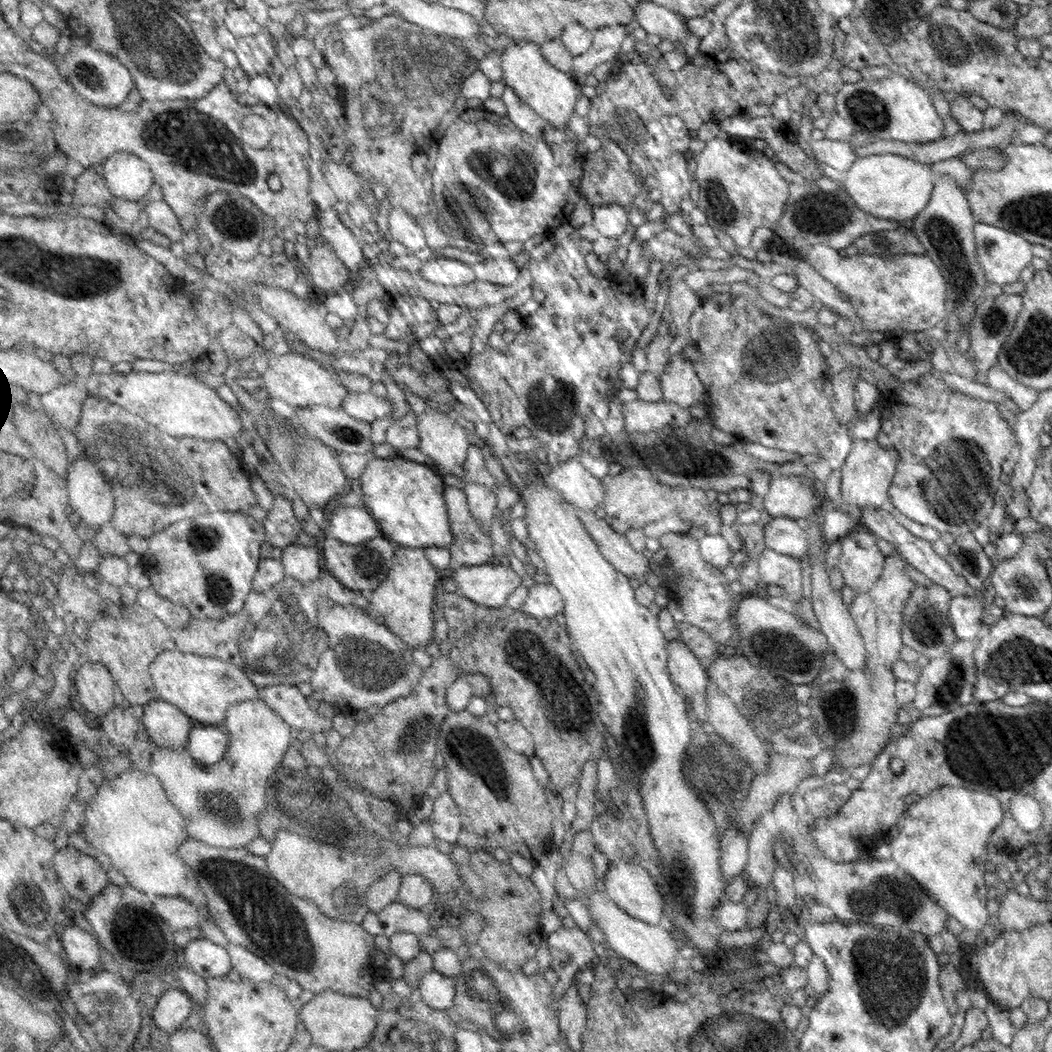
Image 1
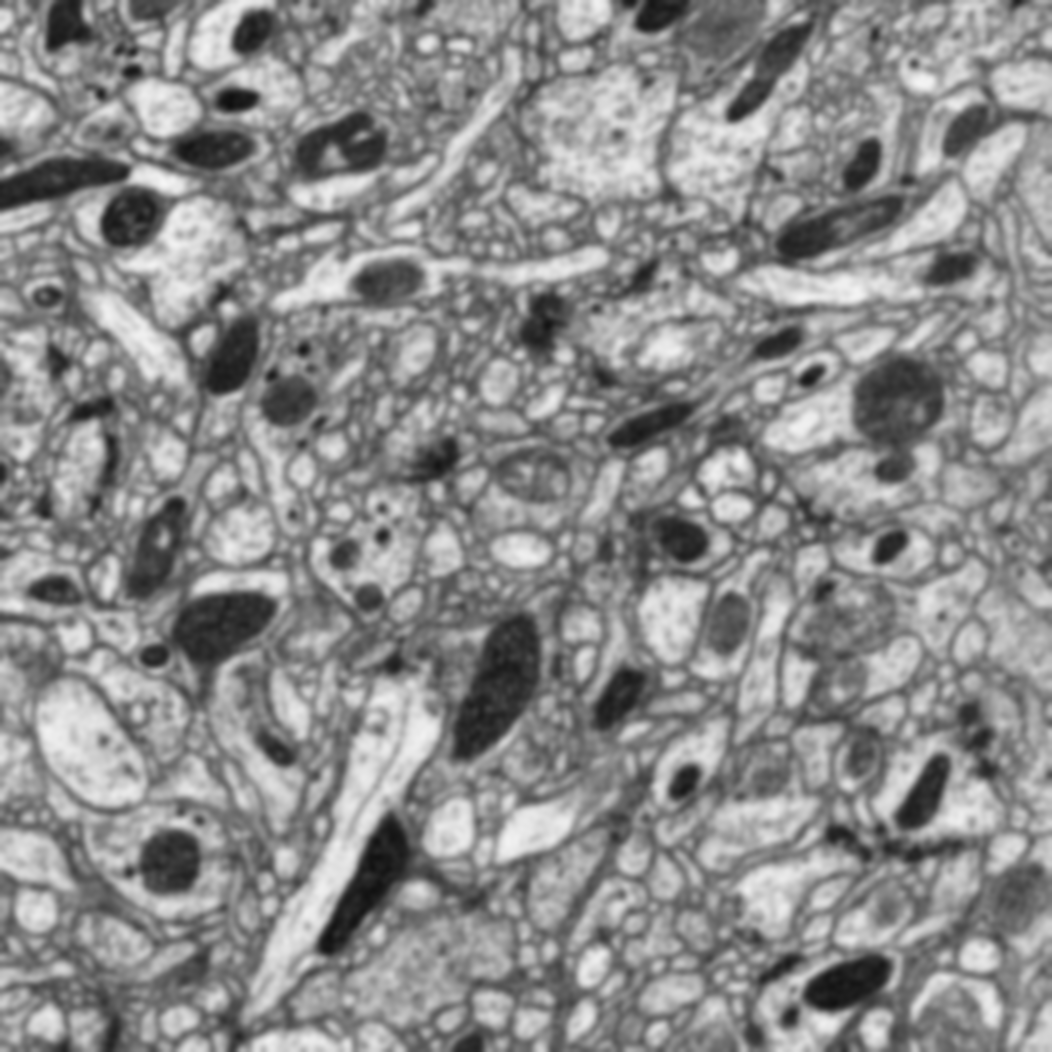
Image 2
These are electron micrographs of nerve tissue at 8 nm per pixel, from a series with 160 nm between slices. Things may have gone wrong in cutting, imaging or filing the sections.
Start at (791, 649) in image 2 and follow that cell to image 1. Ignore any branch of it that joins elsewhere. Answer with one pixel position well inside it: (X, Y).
(223, 802)

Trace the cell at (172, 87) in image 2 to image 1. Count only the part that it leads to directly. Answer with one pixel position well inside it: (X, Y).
(891, 188)

